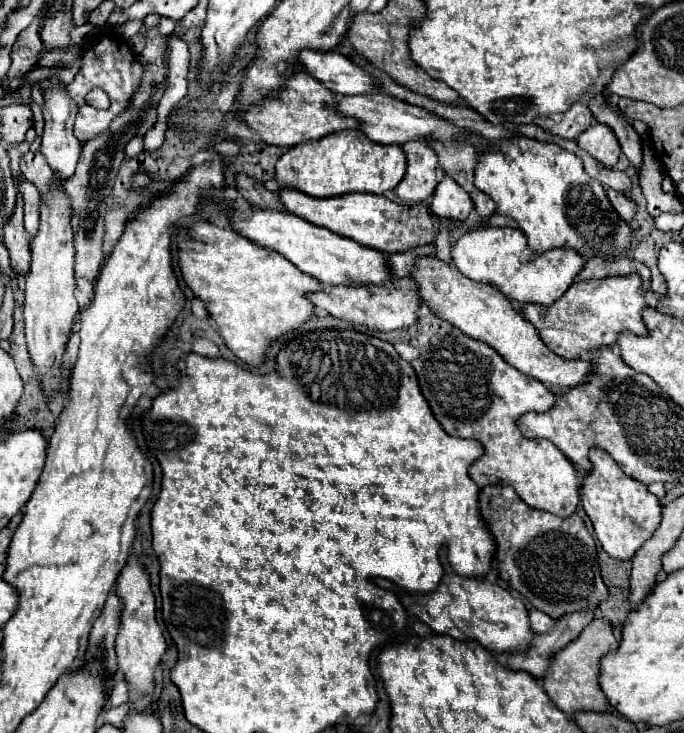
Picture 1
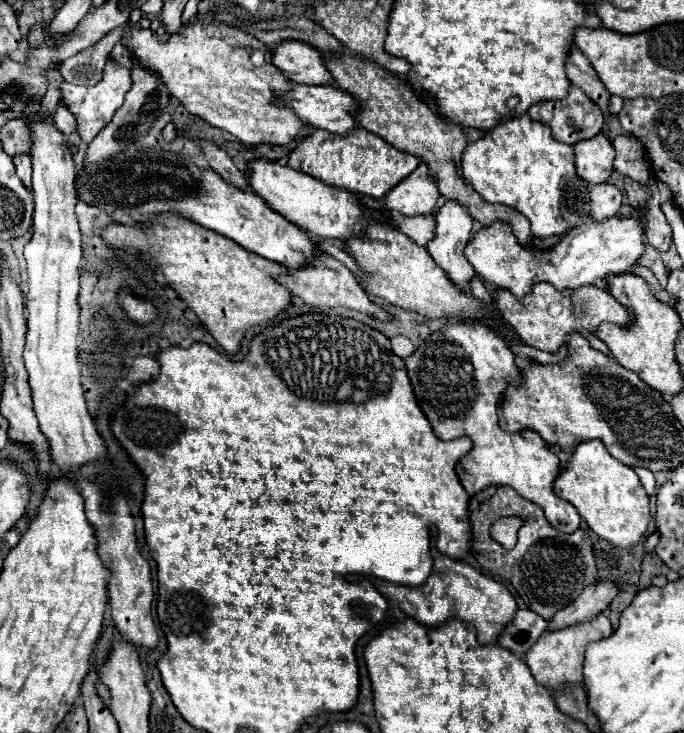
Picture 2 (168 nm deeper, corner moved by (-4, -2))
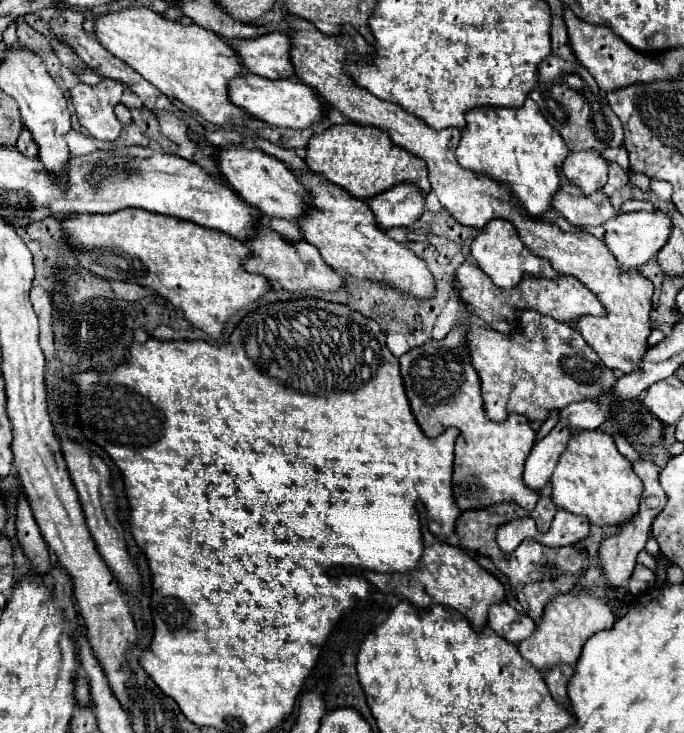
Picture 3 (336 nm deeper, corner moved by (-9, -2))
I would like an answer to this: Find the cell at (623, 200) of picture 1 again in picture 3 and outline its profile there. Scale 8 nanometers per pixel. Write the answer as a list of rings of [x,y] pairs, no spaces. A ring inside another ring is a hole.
[[[565,183],[553,197],[553,207],[573,225],[603,225],[607,219],[615,217],[609,197],[603,191],[593,195],[581,195],[579,187]]]

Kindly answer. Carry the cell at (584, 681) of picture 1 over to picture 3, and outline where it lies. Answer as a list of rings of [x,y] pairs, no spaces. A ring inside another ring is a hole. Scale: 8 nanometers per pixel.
[[[571,591],[569,595],[561,595],[553,603],[549,603],[549,607],[545,607],[545,615],[537,623],[535,635],[525,639],[517,647],[521,657],[539,671],[547,671],[555,665],[575,665],[585,641],[597,631],[611,629],[613,623],[615,615],[599,597],[593,597],[593,593],[589,591]]]

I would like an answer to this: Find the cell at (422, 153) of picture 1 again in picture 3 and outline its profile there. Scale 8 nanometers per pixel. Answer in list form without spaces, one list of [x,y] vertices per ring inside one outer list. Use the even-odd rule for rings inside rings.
[[[401,183],[389,191],[371,197],[369,207],[373,209],[377,223],[389,227],[411,227],[425,213],[425,195],[413,183]]]

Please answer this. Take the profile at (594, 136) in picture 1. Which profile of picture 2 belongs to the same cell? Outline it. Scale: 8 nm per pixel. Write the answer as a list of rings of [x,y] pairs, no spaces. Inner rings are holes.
[[[602,133],[574,145],[576,173],[592,185],[608,181],[612,173],[612,161],[614,161],[614,147]]]

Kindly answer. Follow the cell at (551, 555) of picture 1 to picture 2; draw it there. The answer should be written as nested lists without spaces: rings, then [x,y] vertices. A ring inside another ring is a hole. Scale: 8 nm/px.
[[[488,487],[476,493],[468,505],[468,521],[472,527],[470,553],[480,567],[508,579],[528,609],[546,621],[550,621],[556,611],[572,603],[572,599],[576,599],[576,595],[580,595],[580,591],[592,585],[598,577],[596,553],[588,533],[578,529],[572,535],[564,535],[552,529],[542,509],[536,503],[522,499],[512,487]],[[512,515],[520,515],[526,523],[518,533],[516,547],[506,551],[502,545],[490,539],[490,525],[500,517]]]

